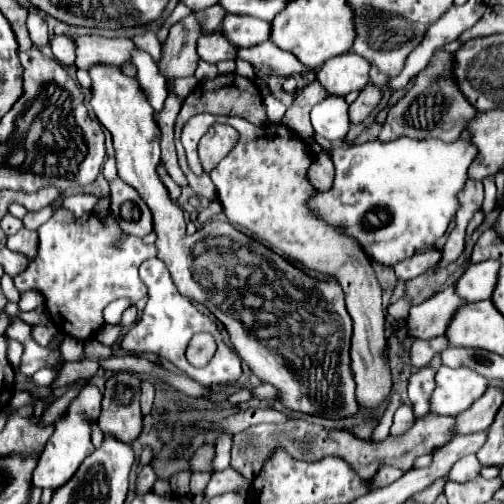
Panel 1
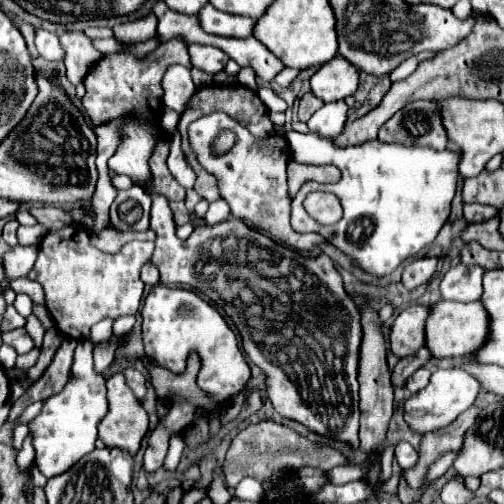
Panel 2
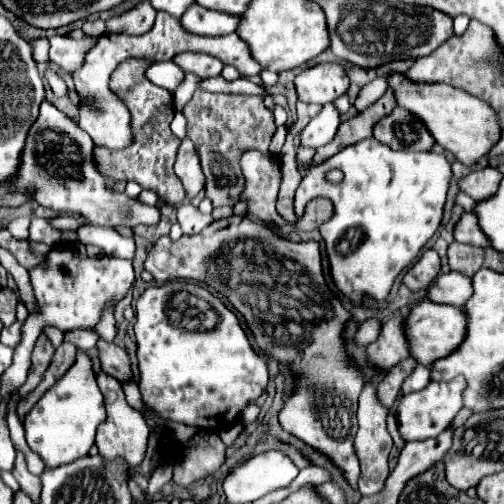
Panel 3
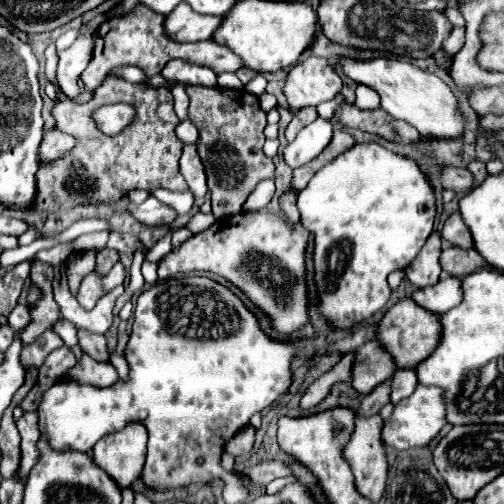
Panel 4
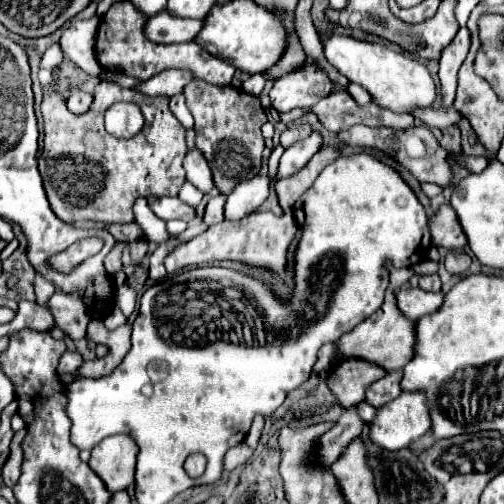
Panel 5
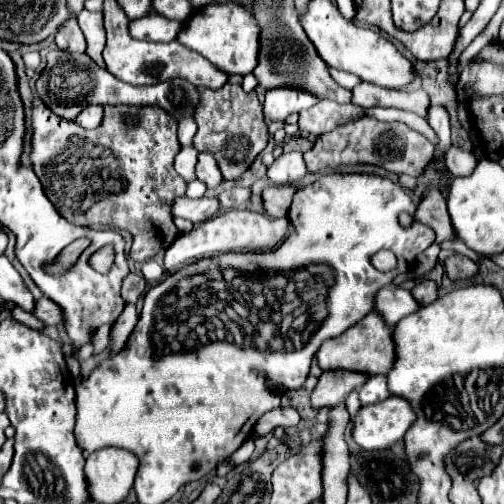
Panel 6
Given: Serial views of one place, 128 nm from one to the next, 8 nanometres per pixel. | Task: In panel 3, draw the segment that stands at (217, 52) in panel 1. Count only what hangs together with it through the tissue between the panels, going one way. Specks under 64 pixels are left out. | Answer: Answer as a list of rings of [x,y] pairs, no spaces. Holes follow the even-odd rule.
[[[182,52],[174,58],[174,62],[184,70],[184,72],[192,72],[198,74],[202,78],[212,78],[218,76],[224,68],[224,62],[218,60],[212,54],[204,54],[204,52]]]

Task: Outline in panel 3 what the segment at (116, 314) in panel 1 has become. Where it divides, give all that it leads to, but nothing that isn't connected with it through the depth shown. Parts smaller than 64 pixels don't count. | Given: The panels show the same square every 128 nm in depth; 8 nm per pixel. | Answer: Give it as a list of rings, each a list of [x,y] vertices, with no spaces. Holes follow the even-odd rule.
[[[76,330],[76,332],[66,332],[66,340],[72,340],[80,350],[90,350],[98,342],[98,332],[96,330]]]

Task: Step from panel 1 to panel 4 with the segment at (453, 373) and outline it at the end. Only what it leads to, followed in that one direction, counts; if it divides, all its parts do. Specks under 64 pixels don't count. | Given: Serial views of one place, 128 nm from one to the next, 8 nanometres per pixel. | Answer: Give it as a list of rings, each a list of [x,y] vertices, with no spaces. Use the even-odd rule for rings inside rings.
[[[418,386],[412,396],[400,400],[394,408],[394,414],[390,420],[384,422],[384,432],[382,440],[388,446],[394,446],[396,450],[406,450],[406,448],[420,448],[428,446],[442,426],[446,424],[446,408],[444,408],[444,390],[438,386]]]

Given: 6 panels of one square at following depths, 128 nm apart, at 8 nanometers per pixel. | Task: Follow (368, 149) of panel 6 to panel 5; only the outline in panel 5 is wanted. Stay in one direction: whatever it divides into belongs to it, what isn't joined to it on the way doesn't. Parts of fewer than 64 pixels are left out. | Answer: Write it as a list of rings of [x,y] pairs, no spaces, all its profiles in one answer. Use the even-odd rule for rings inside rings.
[[[352,126],[344,132],[340,132],[338,136],[342,142],[348,142],[348,144],[358,144],[358,146],[382,150],[386,156],[390,156],[396,162],[400,162],[402,166],[406,166],[420,182],[432,182],[432,184],[438,184],[442,188],[452,186],[454,174],[452,174],[452,168],[448,162],[448,152],[438,144],[434,134],[426,126],[416,126],[416,128],[410,128],[408,132],[400,132],[400,130],[392,130],[392,128]]]

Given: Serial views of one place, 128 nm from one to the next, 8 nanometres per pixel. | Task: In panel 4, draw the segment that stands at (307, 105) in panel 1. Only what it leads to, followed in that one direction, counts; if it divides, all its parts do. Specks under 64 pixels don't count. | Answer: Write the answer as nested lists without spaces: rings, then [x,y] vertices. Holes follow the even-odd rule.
[[[316,106],[300,108],[300,110],[294,114],[294,118],[292,118],[292,122],[288,124],[288,128],[286,128],[286,138],[288,138],[288,142],[292,142],[292,140],[296,138],[296,134],[298,134],[304,126],[308,126],[316,116],[318,116]]]

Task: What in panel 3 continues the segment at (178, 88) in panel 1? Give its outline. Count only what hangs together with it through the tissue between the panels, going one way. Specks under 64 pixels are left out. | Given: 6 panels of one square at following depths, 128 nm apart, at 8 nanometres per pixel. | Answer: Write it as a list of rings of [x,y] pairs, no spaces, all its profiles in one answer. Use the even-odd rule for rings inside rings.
[[[172,60],[170,62],[156,62],[154,66],[148,68],[148,80],[152,80],[154,84],[158,84],[174,94],[174,90],[184,80],[184,70],[178,64],[174,64]]]

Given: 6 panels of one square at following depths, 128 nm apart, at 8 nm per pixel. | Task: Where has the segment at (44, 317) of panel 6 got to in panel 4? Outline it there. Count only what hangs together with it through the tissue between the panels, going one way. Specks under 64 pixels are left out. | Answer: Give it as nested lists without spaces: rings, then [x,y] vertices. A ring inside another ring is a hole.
[[[82,252],[76,254],[76,258],[68,258],[68,284],[72,294],[76,294],[76,288],[80,286],[80,280],[92,272],[96,266],[96,254],[94,252]],[[78,330],[80,336],[80,348],[92,356],[98,362],[110,362],[110,350],[108,350],[108,342],[106,336],[102,334],[92,334],[86,330]]]

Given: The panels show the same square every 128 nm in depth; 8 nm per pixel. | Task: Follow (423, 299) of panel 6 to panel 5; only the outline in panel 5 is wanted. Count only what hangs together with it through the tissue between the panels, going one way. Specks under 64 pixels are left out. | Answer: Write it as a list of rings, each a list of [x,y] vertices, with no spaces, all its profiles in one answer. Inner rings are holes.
[[[438,274],[420,276],[420,288],[428,290],[428,292],[438,292],[440,290],[440,276]]]

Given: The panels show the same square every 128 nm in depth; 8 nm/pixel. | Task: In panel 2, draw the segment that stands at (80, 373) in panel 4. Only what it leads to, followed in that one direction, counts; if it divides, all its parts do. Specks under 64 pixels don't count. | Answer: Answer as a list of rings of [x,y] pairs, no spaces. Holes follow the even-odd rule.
[[[114,374],[106,388],[110,410],[98,426],[98,436],[110,448],[124,448],[136,454],[148,432],[148,414],[128,388],[124,374]]]

